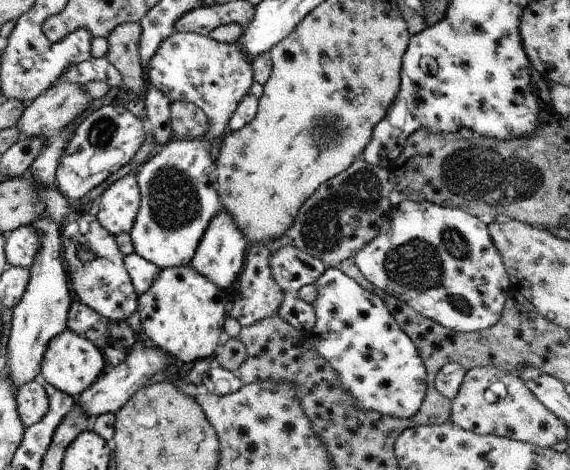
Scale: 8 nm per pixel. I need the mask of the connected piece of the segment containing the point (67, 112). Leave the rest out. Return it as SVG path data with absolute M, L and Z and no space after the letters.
M60 79L55 85L41 93L35 101L31 101L24 108L21 118L18 120L17 128L22 132L23 137L42 136L50 137L57 131L79 117L91 104L93 98L84 89L83 84L77 84L73 81L64 81Z

